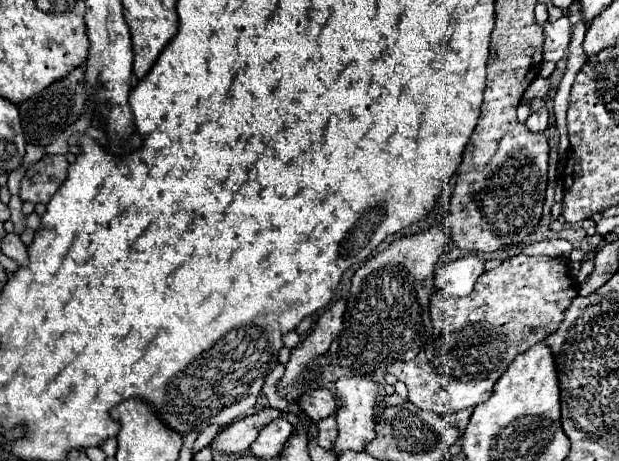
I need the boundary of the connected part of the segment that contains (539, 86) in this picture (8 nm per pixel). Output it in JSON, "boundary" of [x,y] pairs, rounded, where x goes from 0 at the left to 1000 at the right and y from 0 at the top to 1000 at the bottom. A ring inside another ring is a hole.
{"boundary":[[[868,169],[868,174],[848,195],[848,213],[880,213],[884,200],[887,200],[887,174]]]}

